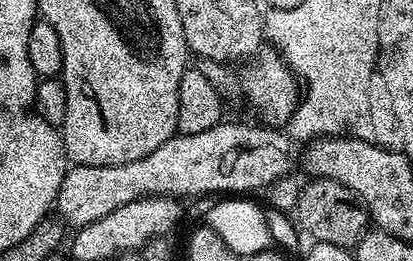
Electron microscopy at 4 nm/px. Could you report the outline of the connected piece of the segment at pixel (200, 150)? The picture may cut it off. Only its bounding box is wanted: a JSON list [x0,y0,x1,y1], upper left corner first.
[55,123,294,227]

